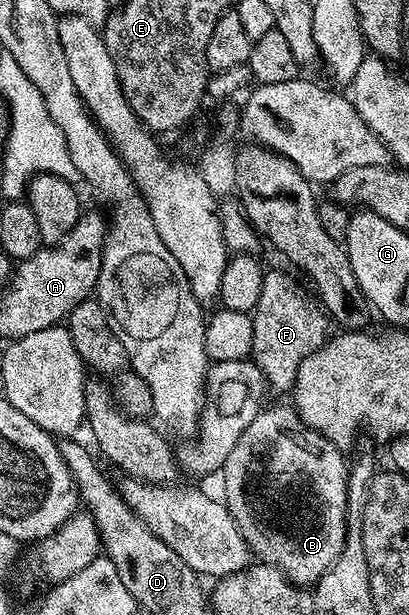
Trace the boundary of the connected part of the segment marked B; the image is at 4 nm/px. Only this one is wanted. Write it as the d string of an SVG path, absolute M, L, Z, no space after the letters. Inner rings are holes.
M264 407L257 414L257 418L253 418L253 422L249 422L249 426L241 434L241 438L237 438L237 446L233 446L229 458L225 458L221 469L221 477L223 476L223 492L225 503L229 514L233 514L233 522L237 522L237 526L241 530L241 534L245 538L245 542L252 550L252 553L262 563L271 564L277 570L281 570L287 575L294 584L300 586L314 586L318 584L319 579L323 577L333 566L333 562L337 562L337 558L341 554L341 550L347 541L347 474L349 471L348 461L343 461L344 453L329 438L325 438L319 432L314 432L310 426L299 417L299 413L294 407L287 408L270 408Z

